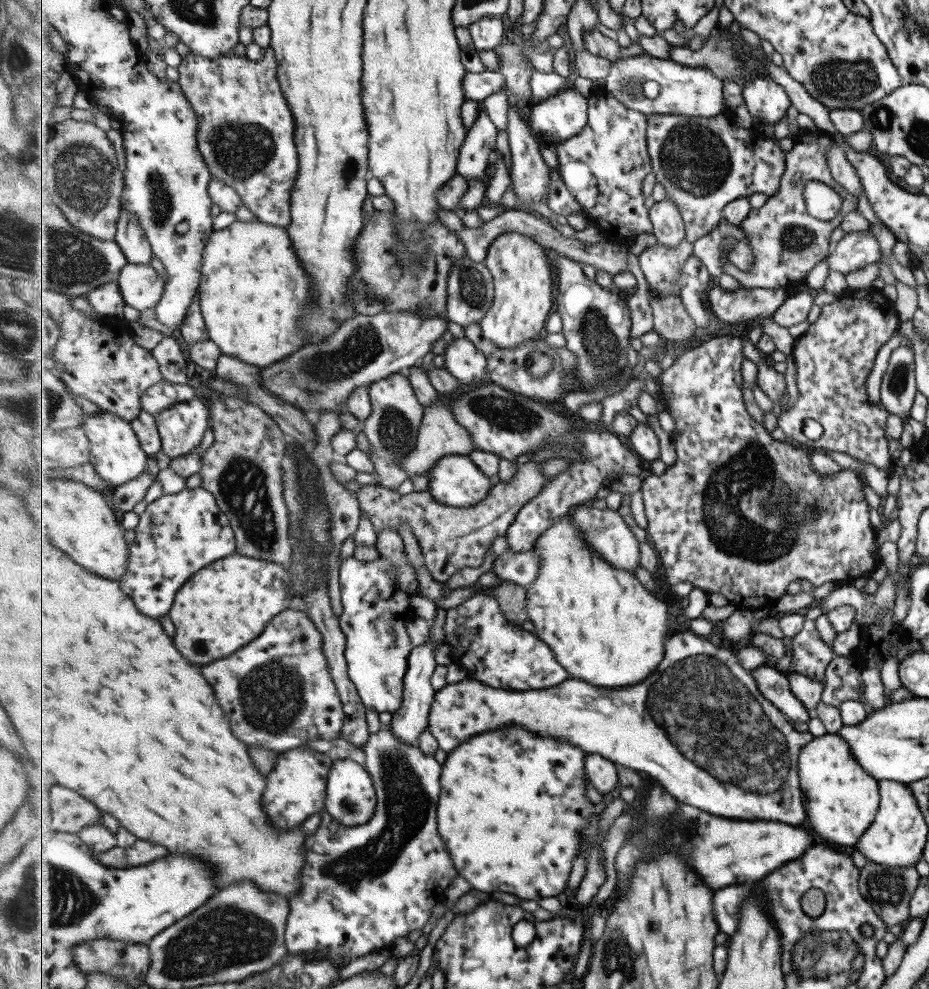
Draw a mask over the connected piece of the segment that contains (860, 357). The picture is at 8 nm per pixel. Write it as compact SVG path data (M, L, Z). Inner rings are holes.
M846 290L829 304L820 306L820 313L805 333L796 342L791 354L796 363L796 386L798 399L794 405L782 410L778 427L801 445L811 448L822 448L827 451L842 452L863 464L871 464L879 470L890 471L893 459L888 454L888 442L884 436L884 425L889 423L891 414L880 403L871 405L865 394L865 378L869 374L875 360L877 350L898 330L900 320L897 318L894 303L885 298L879 290ZM803 420L815 420L821 425L823 433L817 440L807 440L803 435Z

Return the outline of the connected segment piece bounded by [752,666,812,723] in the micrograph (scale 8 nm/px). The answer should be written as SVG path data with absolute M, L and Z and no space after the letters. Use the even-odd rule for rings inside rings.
M761 666L752 672L763 696L779 708L789 721L808 723L811 720L812 716L807 712L807 708L803 708L799 698L793 694L790 680L785 673L771 666Z

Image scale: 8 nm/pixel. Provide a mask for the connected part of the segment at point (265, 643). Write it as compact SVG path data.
M287 609L277 615L259 636L229 656L225 660L217 660L203 668L203 676L215 684L215 692L219 692L219 702L227 716L231 716L231 726L235 728L235 736L251 747L268 748L278 753L293 751L311 740L337 740L342 734L346 715L343 712L342 696L331 674L330 662L324 653L324 636L306 610Z

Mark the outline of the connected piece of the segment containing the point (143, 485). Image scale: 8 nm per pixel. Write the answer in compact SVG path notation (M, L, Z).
M145 472L137 479L116 487L115 494L112 494L110 498L111 506L120 514L133 510L138 502L146 500L148 488L151 488L155 479L157 479L157 476L149 476Z

